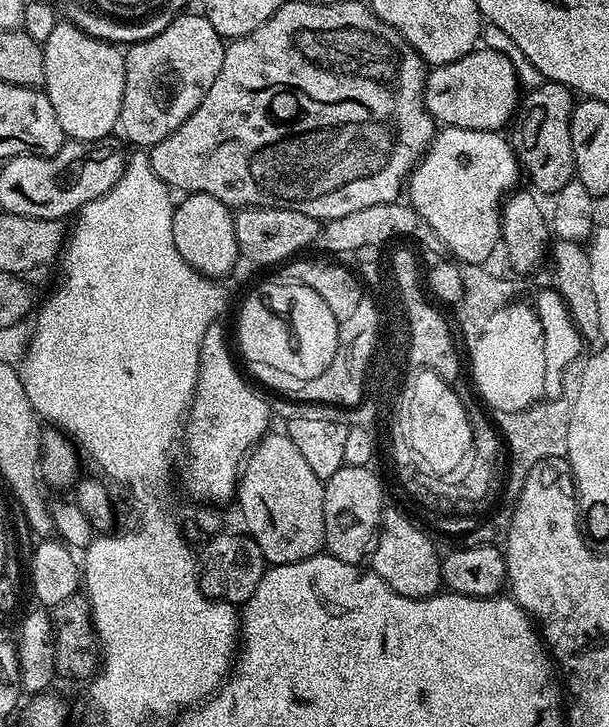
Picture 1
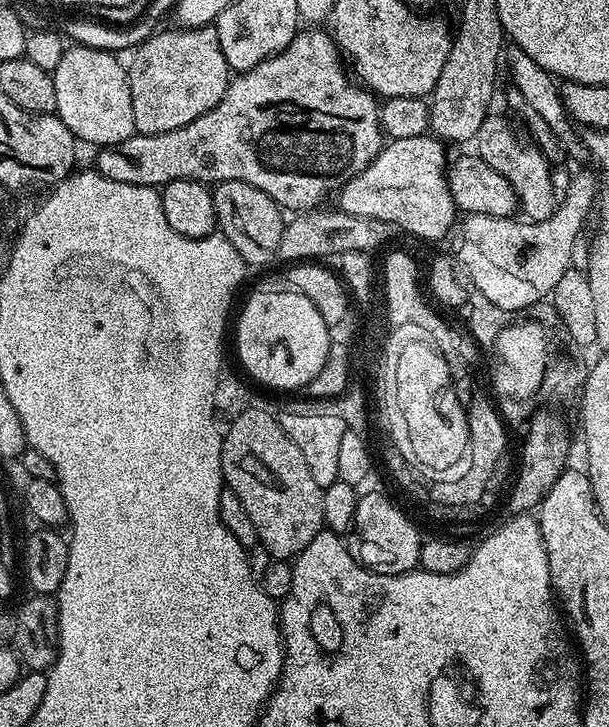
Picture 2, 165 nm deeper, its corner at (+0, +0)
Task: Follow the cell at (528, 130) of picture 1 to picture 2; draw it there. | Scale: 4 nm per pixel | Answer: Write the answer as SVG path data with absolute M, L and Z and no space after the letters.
M489 114L476 135L474 152L475 155L481 156L487 164L494 166L494 170L498 170L498 174L502 174L502 178L506 178L506 182L510 182L516 195L519 211L527 219L531 221L545 220L554 214L558 203L552 181L554 168L548 163L534 139L524 136L523 138L518 133L512 132L511 126L502 117Z

